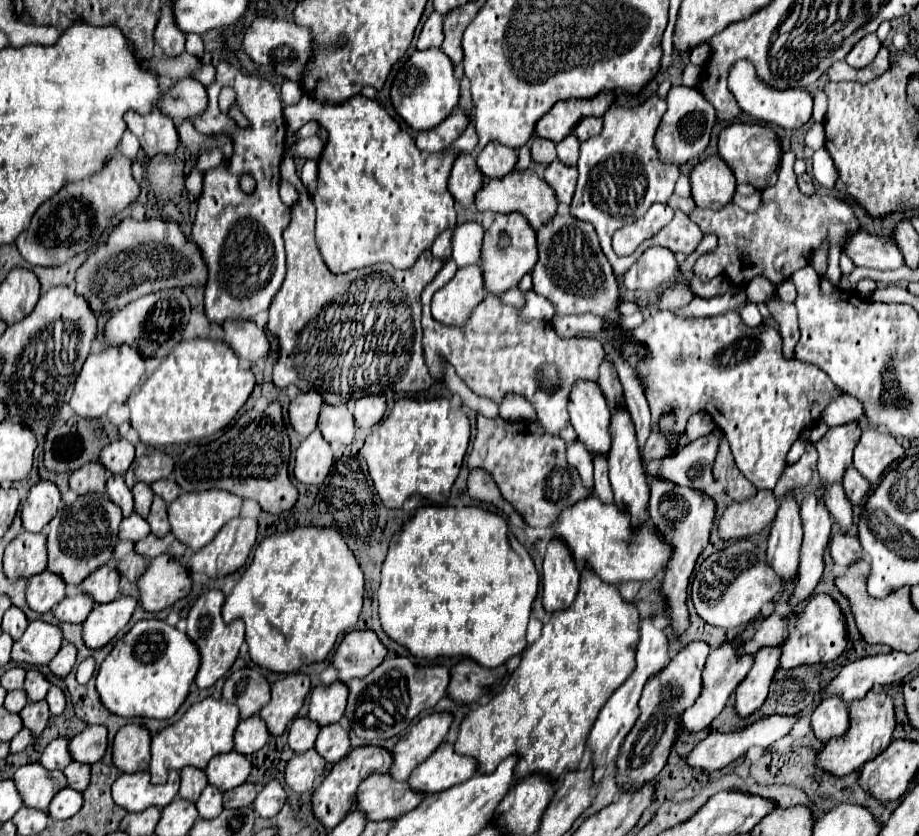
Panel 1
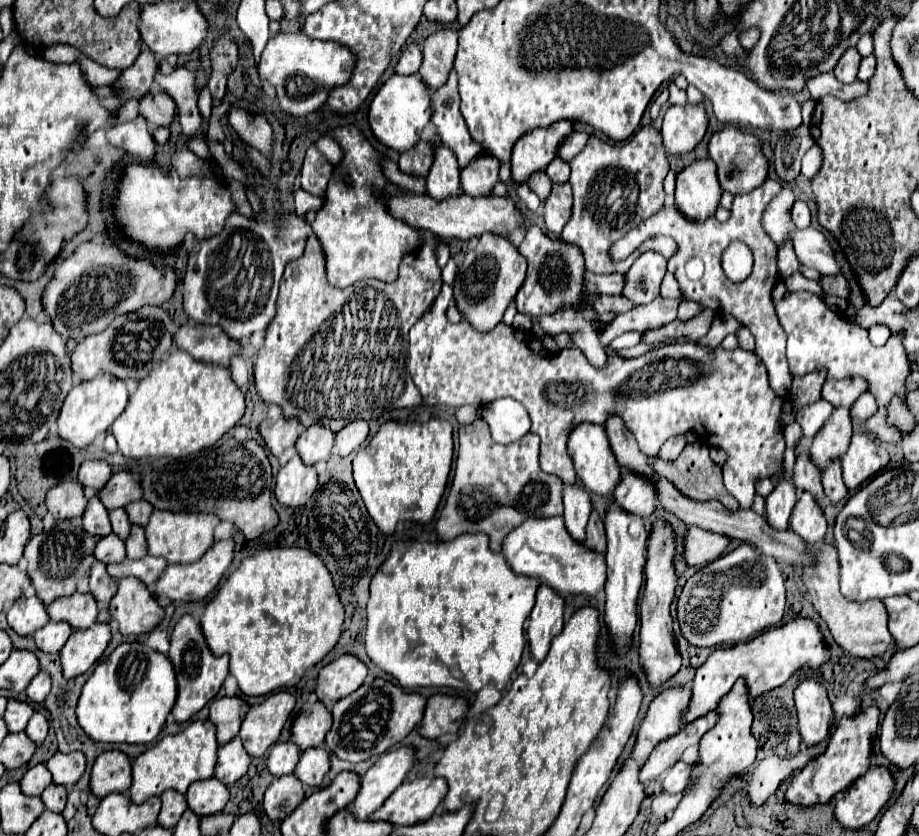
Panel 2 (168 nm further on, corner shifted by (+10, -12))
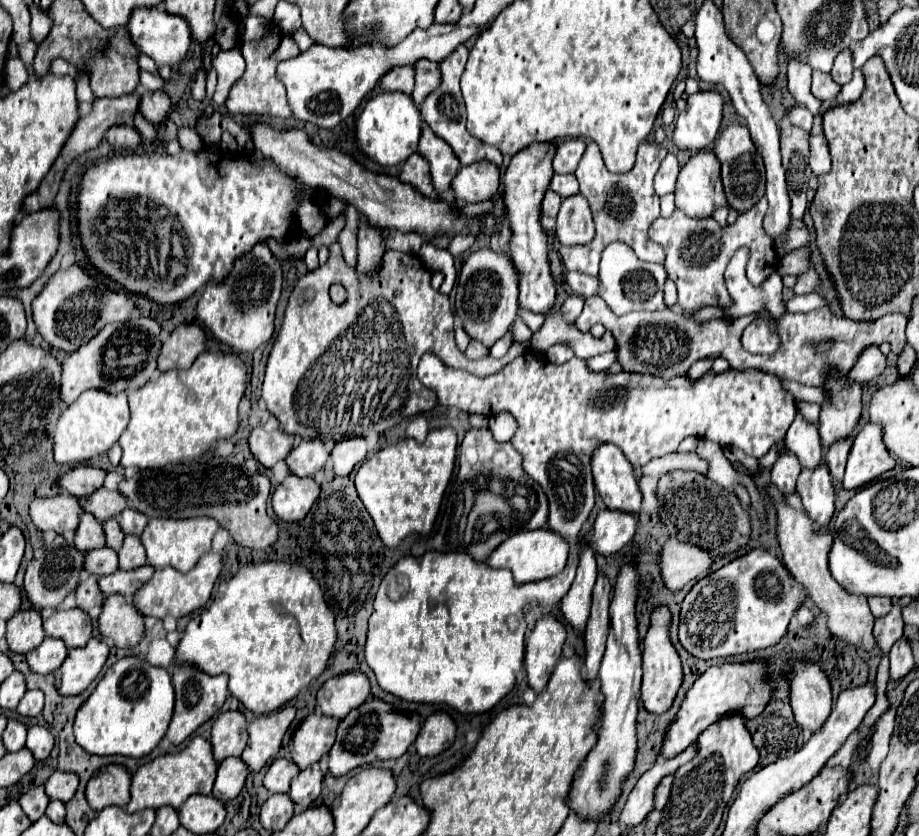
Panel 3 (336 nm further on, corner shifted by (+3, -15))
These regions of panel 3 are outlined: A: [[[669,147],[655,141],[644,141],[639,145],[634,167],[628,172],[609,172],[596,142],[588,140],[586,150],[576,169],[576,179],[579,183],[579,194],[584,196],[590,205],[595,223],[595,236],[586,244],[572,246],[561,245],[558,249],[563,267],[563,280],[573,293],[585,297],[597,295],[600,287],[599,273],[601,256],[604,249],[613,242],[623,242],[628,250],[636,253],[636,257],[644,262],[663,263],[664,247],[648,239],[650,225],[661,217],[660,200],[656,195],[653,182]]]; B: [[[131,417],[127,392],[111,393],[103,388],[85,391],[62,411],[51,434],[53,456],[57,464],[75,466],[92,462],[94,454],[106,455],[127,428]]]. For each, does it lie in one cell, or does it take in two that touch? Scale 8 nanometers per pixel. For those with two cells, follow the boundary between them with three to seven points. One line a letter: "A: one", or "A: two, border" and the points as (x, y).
A: two, border (565, 269), (577, 270), (596, 277)
B: one

